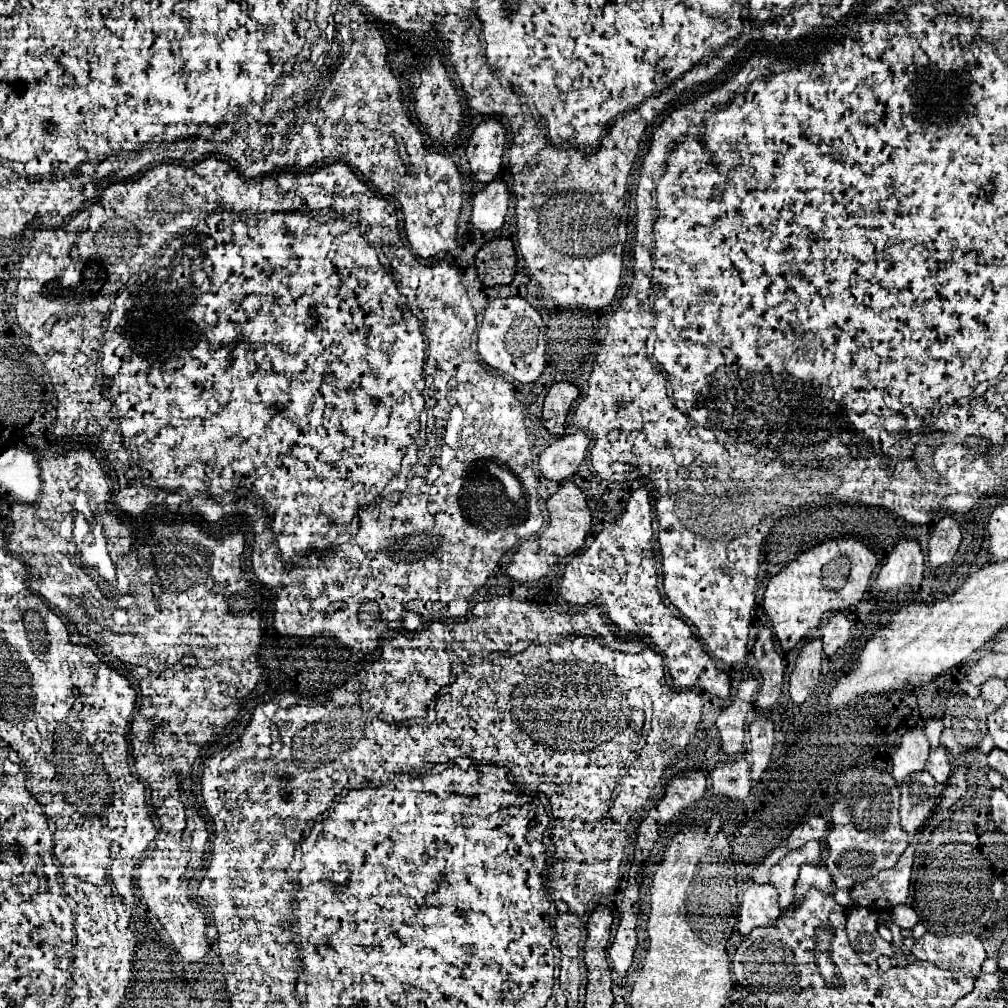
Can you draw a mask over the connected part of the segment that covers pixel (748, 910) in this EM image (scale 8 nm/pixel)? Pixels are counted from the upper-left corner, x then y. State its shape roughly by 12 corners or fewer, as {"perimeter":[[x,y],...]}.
{"perimeter":[[752,878],[740,894],[736,932],[774,924],[780,916],[778,892]]}

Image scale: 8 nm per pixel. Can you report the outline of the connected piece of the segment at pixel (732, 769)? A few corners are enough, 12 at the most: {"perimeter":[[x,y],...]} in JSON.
{"perimeter":[[720,762],[711,774],[711,792],[746,796],[750,764]]}

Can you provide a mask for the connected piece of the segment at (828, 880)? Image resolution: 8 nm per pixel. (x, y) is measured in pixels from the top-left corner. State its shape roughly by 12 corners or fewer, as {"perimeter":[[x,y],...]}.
{"perimeter":[[804,864],[796,882],[794,902],[804,898],[806,890],[816,888],[832,894],[832,876],[824,868]]}

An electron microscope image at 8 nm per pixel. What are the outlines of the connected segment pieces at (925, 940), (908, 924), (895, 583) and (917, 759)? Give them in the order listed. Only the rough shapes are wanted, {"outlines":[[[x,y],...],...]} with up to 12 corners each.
{"outlines":[[[924,934],[916,960],[980,976],[986,950],[978,936]],[[898,904],[890,910],[900,928],[918,924],[918,916],[910,906]],[[918,542],[894,546],[876,586],[918,586],[924,556]],[[920,726],[904,734],[892,756],[892,776],[902,784],[926,770],[930,744]]]}

